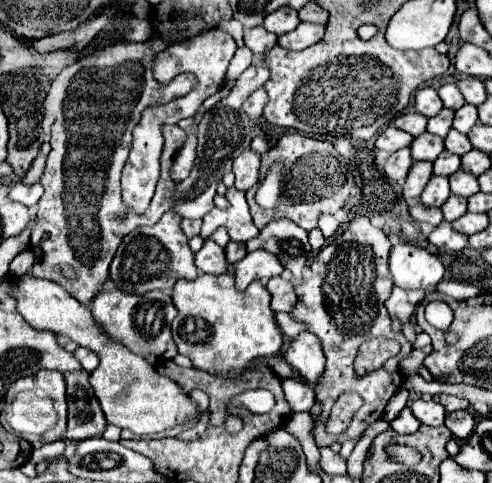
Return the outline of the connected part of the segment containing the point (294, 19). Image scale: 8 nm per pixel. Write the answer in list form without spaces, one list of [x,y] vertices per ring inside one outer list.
[[[282,6],[282,8],[278,8],[276,12],[272,12],[272,14],[268,14],[264,18],[264,28],[268,32],[278,34],[278,36],[294,30],[298,24],[300,24],[298,12],[294,8],[290,8],[290,6]]]

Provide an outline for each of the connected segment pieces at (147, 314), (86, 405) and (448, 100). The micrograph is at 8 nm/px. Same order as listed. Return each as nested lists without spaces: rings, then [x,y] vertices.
[[[116,288],[112,292],[100,292],[90,302],[90,310],[94,314],[94,320],[104,328],[106,334],[120,340],[122,344],[126,344],[126,348],[130,348],[134,354],[144,356],[152,364],[160,364],[176,356],[174,340],[170,334],[170,324],[176,316],[176,308],[170,294],[158,290],[146,294],[126,294]]]
[[[64,372],[66,396],[68,396],[68,430],[66,440],[80,442],[86,438],[102,436],[106,428],[104,412],[88,382],[88,372]]]
[[[444,84],[444,86],[440,86],[440,88],[438,88],[438,94],[440,94],[442,102],[444,102],[444,108],[458,110],[458,108],[462,108],[462,106],[466,104],[466,100],[464,100],[464,96],[460,94],[460,90],[458,90],[456,84]]]

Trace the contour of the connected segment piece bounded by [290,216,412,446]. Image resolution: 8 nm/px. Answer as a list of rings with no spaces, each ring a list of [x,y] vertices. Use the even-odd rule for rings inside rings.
[[[354,216],[348,224],[348,228],[336,236],[326,248],[322,248],[312,264],[312,276],[304,280],[302,284],[294,286],[298,294],[298,302],[290,316],[298,322],[306,324],[306,330],[316,334],[322,340],[322,350],[326,356],[326,370],[324,376],[316,388],[318,400],[322,400],[324,410],[322,410],[322,420],[318,428],[314,430],[314,438],[318,446],[330,446],[330,442],[342,442],[346,438],[358,438],[368,424],[374,420],[380,420],[384,414],[384,408],[392,394],[402,386],[402,372],[398,370],[398,360],[406,356],[412,350],[412,344],[404,338],[404,334],[394,332],[390,328],[390,316],[386,312],[384,302],[388,300],[392,292],[392,276],[388,270],[388,256],[390,256],[390,238],[384,230],[374,228],[366,216]],[[338,296],[346,296],[338,302]],[[374,336],[384,336],[384,338],[394,338],[400,342],[402,350],[398,356],[390,358],[380,370],[368,372],[366,376],[356,376],[354,372],[354,358],[358,352],[358,346]],[[344,390],[354,390],[364,398],[362,408],[352,416],[350,426],[334,436],[326,432],[326,422],[328,414],[338,400],[338,396]]]

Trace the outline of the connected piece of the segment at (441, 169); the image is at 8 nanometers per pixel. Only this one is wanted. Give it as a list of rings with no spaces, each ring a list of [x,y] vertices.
[[[444,150],[436,160],[434,160],[434,174],[442,176],[452,176],[460,168],[460,158],[448,150]]]

